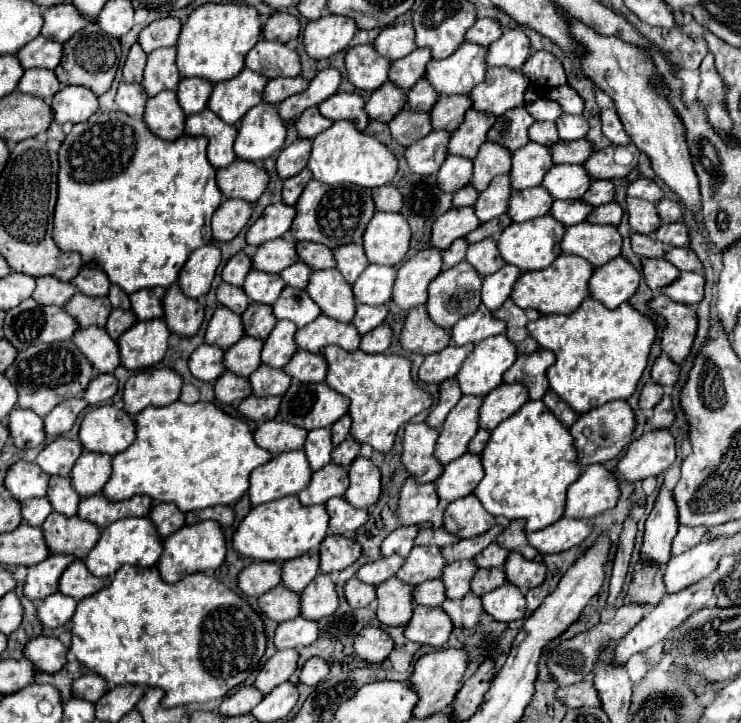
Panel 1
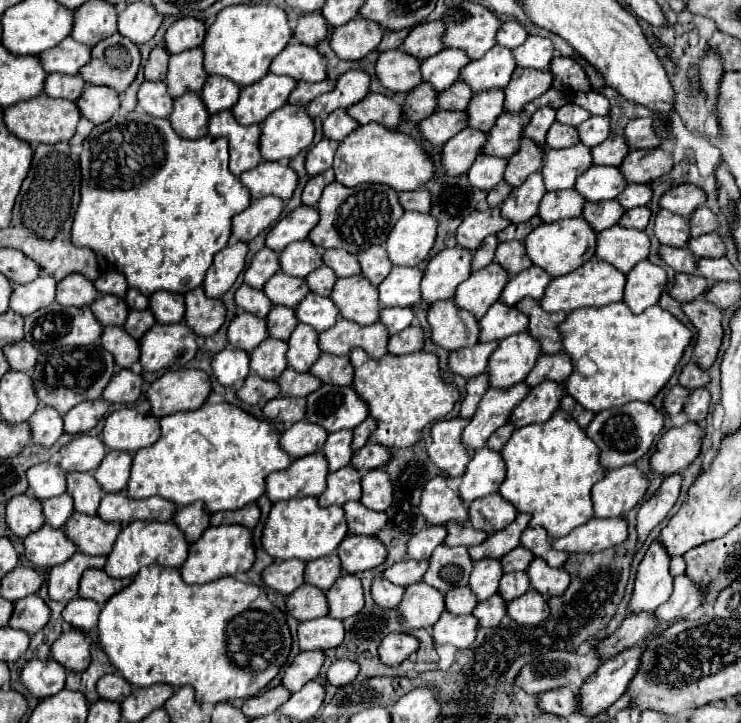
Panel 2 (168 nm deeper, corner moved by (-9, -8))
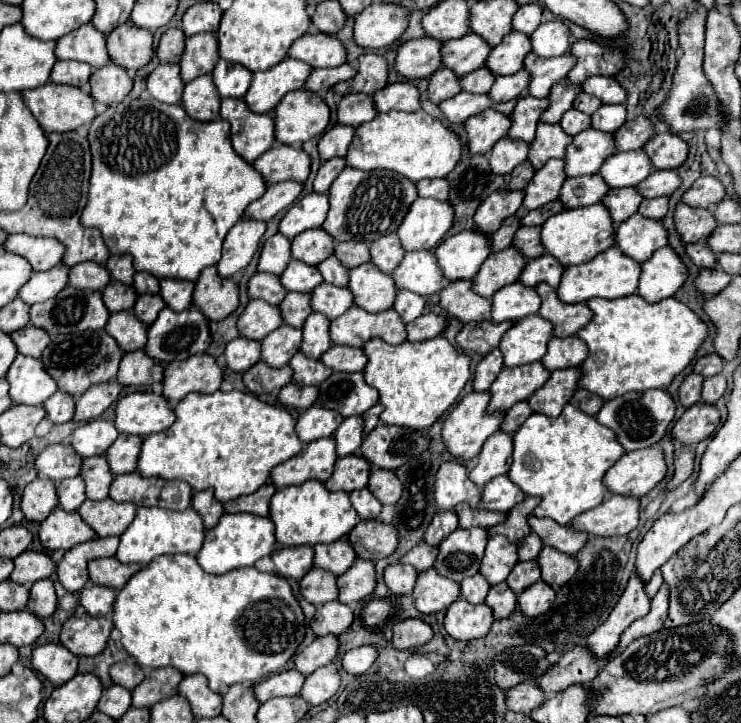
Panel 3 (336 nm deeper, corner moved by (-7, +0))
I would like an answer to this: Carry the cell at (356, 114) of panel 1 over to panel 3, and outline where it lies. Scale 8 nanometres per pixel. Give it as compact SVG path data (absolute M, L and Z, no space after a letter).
M394 82L384 86L382 90L372 94L378 112L402 110L402 112L416 112L420 110L420 94L408 82Z

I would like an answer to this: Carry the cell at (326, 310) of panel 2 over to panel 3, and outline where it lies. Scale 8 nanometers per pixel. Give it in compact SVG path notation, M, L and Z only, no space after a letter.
M322 282L312 290L310 306L314 312L320 312L328 316L328 320L334 320L352 306L352 294L344 288L336 288L332 284Z

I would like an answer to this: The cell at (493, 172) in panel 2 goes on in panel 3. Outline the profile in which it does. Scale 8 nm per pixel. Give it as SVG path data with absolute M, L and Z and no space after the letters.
M502 138L500 142L496 142L496 146L492 146L492 150L488 154L490 170L494 170L494 174L506 176L518 164L522 164L526 160L526 154L528 154L528 144L526 142Z

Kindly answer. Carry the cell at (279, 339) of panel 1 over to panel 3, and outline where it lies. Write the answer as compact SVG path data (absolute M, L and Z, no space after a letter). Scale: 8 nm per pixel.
M310 314L302 326L302 344L300 352L304 352L308 358L318 360L320 354L324 354L330 348L330 334L328 334L330 320L324 314Z

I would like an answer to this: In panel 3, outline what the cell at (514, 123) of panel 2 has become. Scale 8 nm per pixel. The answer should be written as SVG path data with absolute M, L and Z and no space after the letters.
M524 96L518 100L512 116L512 126L508 128L508 138L516 138L516 140L524 140L524 142L532 142L534 134L536 134L536 124L540 120L542 110L548 106L548 100L540 100L540 98L532 98L532 96Z

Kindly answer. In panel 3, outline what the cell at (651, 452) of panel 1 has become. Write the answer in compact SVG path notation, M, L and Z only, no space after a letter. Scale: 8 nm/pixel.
M698 402L690 406L672 428L672 442L696 446L706 440L720 424L720 412L712 404Z

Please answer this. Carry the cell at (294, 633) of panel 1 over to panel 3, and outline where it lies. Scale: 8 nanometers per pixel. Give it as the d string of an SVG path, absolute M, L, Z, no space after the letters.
M334 600L334 602L326 602L322 608L316 610L316 616L310 622L310 628L316 638L326 634L340 636L350 628L352 620L354 620L352 608Z

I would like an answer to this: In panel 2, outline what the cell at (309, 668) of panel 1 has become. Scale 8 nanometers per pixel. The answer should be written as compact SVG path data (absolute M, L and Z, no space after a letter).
M336 660L336 662L328 668L326 680L328 680L328 684L332 684L332 686L344 686L344 684L352 682L352 680L358 676L358 668L360 668L358 662L352 662L352 660Z

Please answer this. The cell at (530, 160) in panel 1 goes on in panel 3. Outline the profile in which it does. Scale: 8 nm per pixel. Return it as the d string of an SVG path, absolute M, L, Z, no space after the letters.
M588 128L572 138L568 150L564 154L564 172L566 176L584 176L596 174L602 162L612 156L614 140L612 134L604 134L600 130Z

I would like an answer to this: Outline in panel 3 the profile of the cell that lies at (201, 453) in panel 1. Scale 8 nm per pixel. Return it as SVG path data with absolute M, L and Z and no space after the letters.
M232 390L232 392L214 392L214 394L188 394L174 408L176 422L160 432L144 438L142 450L138 456L136 472L142 476L156 476L164 480L184 480L192 490L212 488L218 502L234 500L242 494L252 494L266 484L270 470L302 450L302 442L294 432L294 418L282 406L270 406L258 400L252 394Z

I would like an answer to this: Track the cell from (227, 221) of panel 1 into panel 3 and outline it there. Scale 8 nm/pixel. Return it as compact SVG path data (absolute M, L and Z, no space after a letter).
M278 182L266 188L264 196L260 200L254 200L246 212L244 212L244 220L260 220L260 222L268 222L272 216L276 216L280 210L288 208L290 204L294 204L294 200L300 196L302 192L302 184L298 182Z

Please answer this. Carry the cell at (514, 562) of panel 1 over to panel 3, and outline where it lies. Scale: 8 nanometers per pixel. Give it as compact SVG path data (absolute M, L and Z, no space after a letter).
M548 546L542 548L542 552L538 554L536 562L540 566L542 580L548 582L552 588L564 586L574 576L574 572L578 568L574 556L562 554L562 552L558 552L554 548L548 548Z

